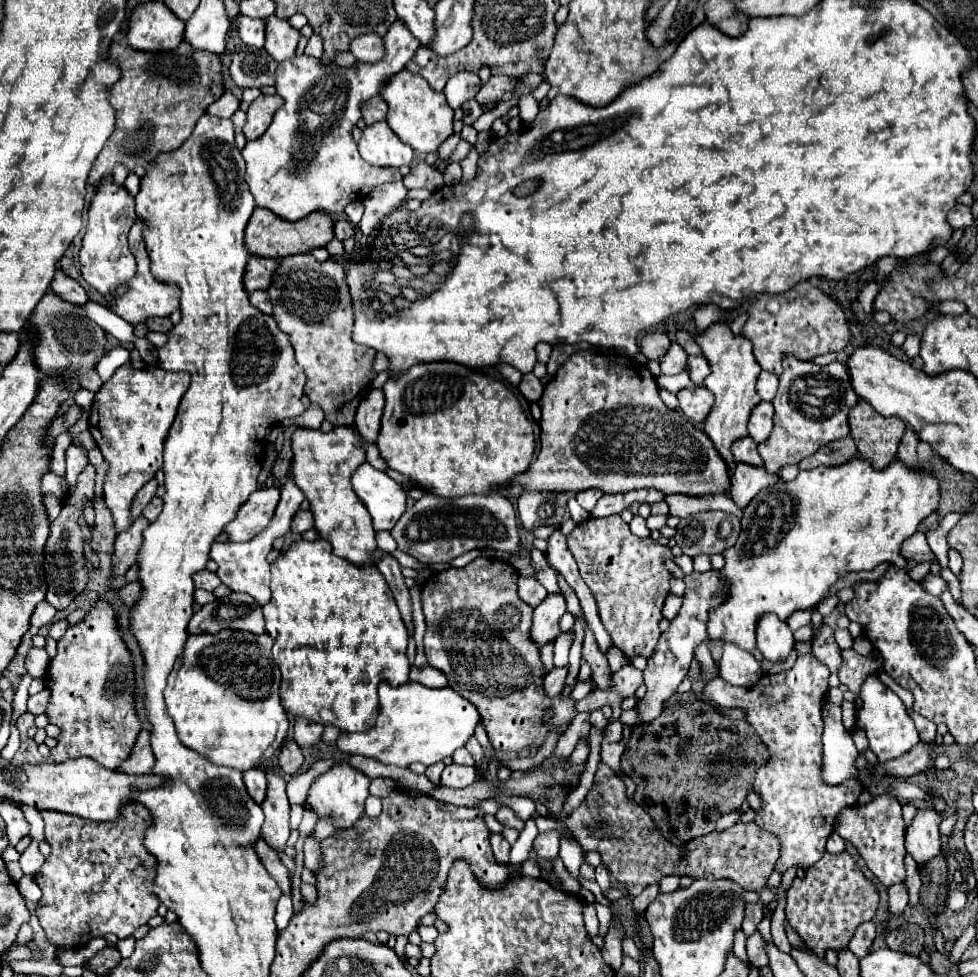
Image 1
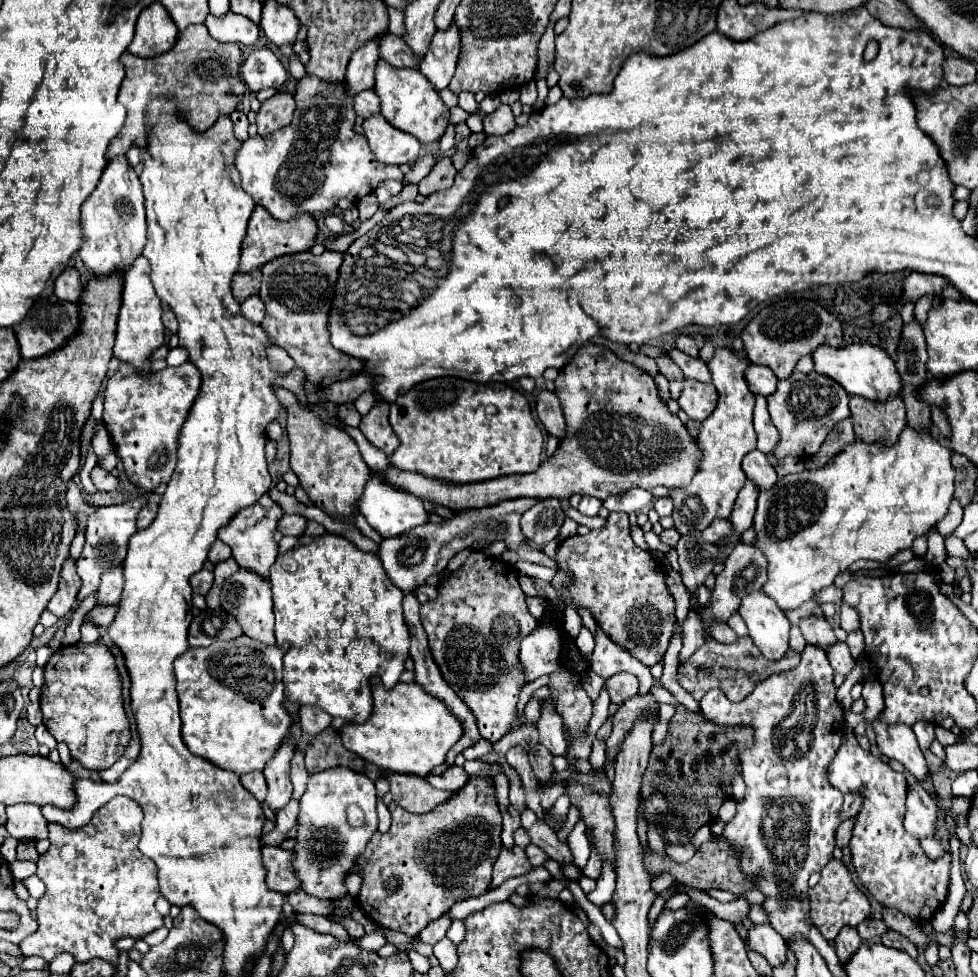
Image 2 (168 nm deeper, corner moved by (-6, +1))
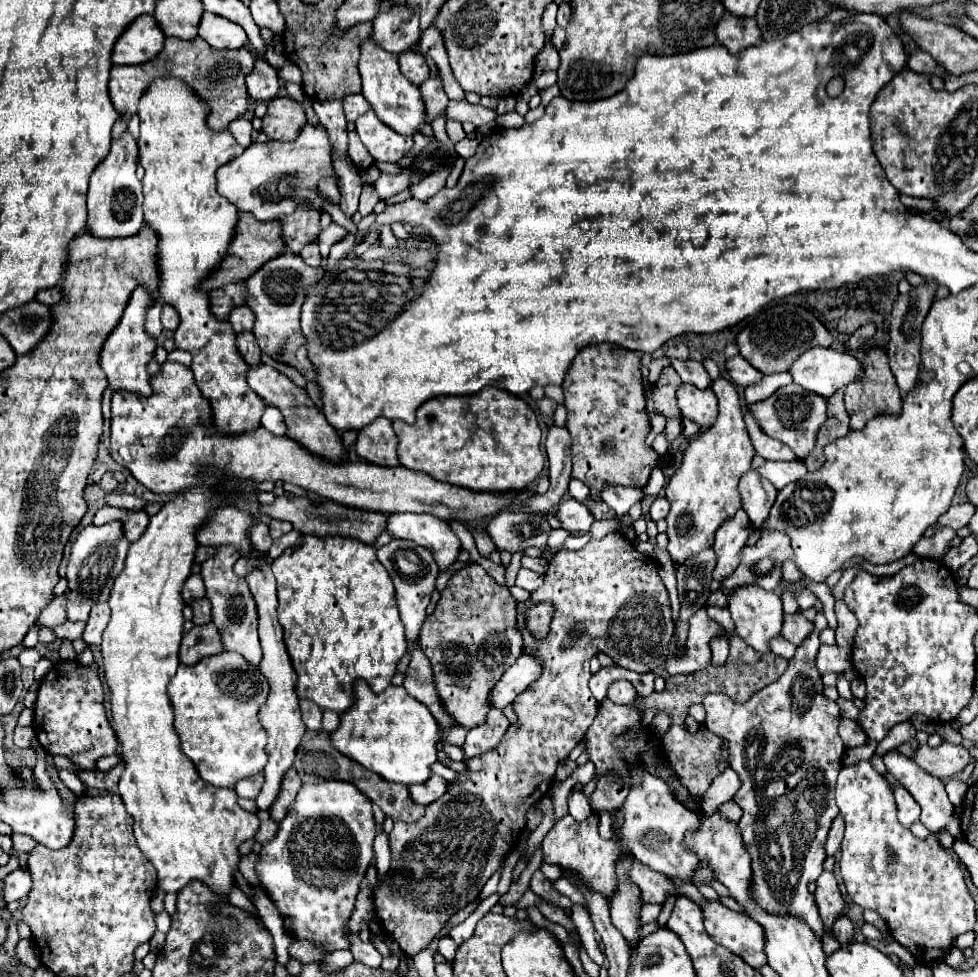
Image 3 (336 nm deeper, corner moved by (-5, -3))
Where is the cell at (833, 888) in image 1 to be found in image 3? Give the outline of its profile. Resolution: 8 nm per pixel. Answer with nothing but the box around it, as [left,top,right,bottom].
[814,872,844,930]

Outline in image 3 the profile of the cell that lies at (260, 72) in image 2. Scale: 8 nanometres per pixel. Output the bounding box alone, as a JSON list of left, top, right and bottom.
[248,58,280,102]

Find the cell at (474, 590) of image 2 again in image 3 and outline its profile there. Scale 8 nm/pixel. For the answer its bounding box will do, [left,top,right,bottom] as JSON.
[420,562,522,728]

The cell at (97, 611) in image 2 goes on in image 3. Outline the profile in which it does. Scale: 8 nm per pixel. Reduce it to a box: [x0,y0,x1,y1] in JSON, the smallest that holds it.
[52,620,84,640]

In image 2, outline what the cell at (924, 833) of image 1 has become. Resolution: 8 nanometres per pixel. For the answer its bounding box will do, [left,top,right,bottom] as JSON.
[905,776,937,840]

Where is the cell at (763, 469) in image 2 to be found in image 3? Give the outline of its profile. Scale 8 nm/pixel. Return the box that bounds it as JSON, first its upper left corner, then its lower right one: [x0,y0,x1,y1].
[738,470,778,530]

